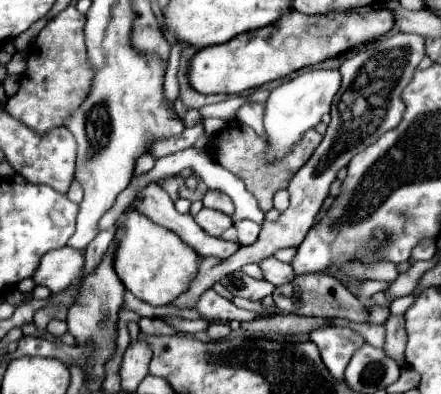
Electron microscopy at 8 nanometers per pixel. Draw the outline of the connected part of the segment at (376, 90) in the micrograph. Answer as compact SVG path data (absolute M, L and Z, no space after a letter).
M393 33L389 37L381 37L373 41L367 47L361 47L355 55L349 55L345 63L339 67L339 73L343 77L341 89L335 95L335 101L331 105L331 123L327 127L327 133L321 141L321 145L315 149L311 159L293 175L287 191L290 195L289 207L281 214L276 222L264 220L261 223L259 239L239 249L229 259L215 259L205 257L199 263L197 277L191 281L187 293L171 301L169 305L177 309L193 309L195 301L199 301L201 293L213 287L215 281L225 277L227 273L233 273L241 269L247 263L259 263L265 257L271 257L277 249L292 248L301 245L307 231L313 227L315 217L323 205L323 201L329 195L329 187L335 181L337 173L349 165L349 161L361 153L365 147L375 143L385 131L399 125L403 119L403 99L401 93L409 85L413 71L417 69L419 61L425 57L425 39L417 33Z

